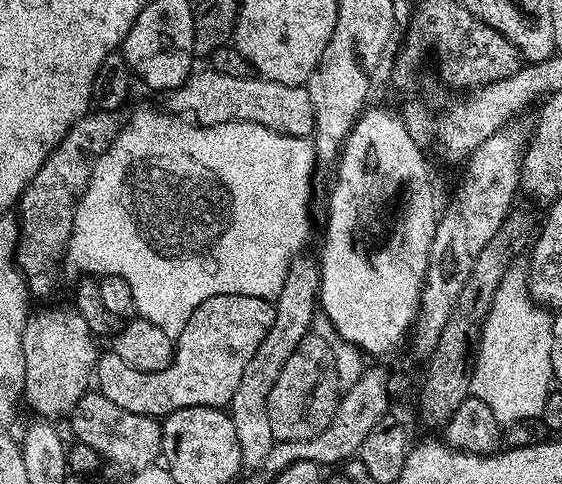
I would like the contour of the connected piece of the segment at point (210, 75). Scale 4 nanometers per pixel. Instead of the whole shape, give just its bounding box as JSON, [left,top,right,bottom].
[167,69,316,137]

